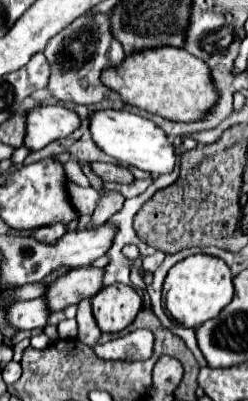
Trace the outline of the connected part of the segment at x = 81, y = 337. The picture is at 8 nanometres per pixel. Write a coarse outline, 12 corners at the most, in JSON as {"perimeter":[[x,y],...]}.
{"perimeter":[[90,299],[78,303],[78,341],[96,347],[100,327]]}

